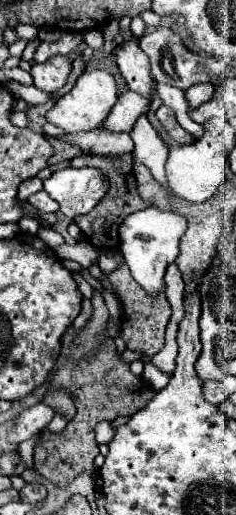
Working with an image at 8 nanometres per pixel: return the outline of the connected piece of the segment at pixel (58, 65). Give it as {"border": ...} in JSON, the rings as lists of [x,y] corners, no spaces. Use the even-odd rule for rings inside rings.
{"border":[[[53,56],[45,64],[33,64],[33,84],[45,92],[57,92],[61,86],[67,84],[71,68],[73,64],[67,56]]]}

